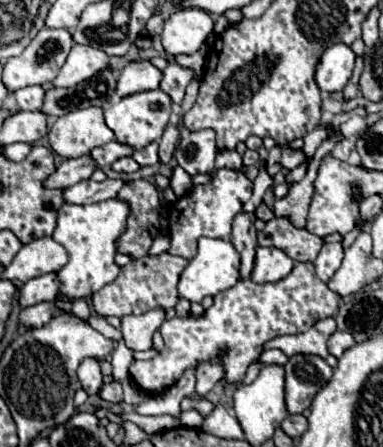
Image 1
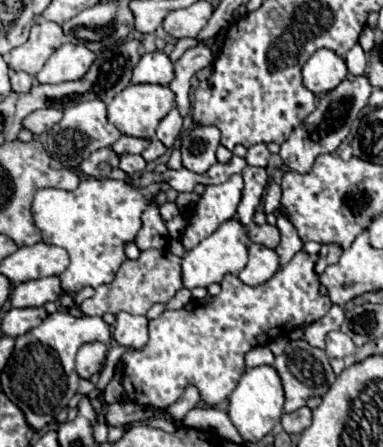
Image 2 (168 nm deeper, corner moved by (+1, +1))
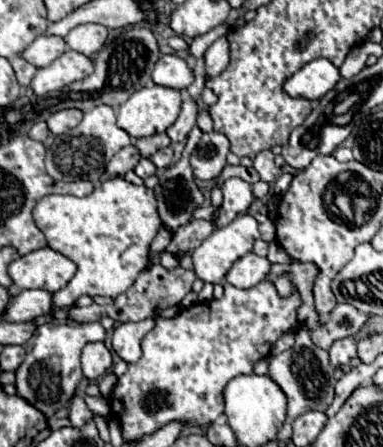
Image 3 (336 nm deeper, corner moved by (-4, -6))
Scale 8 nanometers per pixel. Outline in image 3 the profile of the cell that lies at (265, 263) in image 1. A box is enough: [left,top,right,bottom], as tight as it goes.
[225,253,271,289]

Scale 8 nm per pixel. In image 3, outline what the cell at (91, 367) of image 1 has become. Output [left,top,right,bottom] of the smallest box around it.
[81,343,111,379]

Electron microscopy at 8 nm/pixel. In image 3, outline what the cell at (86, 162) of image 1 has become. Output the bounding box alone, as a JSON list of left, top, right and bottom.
[107,145,141,177]

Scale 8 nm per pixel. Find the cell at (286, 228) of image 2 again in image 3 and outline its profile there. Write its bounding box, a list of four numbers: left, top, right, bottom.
[275,273,293,297]

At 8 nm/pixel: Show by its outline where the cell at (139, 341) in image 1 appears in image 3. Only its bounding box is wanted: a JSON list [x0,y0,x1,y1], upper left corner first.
[111,319,155,363]

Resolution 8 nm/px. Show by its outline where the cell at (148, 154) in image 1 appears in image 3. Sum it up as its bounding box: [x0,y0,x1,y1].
[151,147,173,167]

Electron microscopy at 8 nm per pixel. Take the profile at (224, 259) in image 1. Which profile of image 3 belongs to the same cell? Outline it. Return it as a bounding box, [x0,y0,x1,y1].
[193,215,259,283]

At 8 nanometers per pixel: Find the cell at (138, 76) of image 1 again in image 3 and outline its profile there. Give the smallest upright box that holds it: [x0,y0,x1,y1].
[151,55,193,89]

